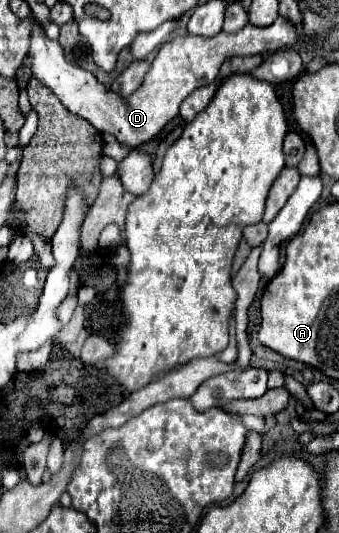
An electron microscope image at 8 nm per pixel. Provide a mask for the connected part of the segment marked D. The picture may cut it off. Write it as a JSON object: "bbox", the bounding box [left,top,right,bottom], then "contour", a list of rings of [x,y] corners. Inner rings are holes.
{"bbox":[27,19,309,149],"contour":[[[277,19],[269,27],[255,27],[255,25],[245,25],[239,33],[219,33],[215,37],[171,37],[171,41],[163,43],[151,69],[147,71],[143,85],[127,99],[119,97],[117,93],[105,89],[103,83],[99,83],[89,71],[81,69],[79,65],[73,65],[65,59],[63,49],[57,41],[51,41],[45,37],[45,33],[35,27],[29,53],[27,57],[31,59],[31,69],[33,77],[43,81],[59,99],[63,105],[67,105],[69,111],[77,113],[79,117],[87,119],[97,131],[101,133],[113,133],[115,139],[129,147],[135,149],[141,143],[147,143],[153,139],[173,117],[179,115],[179,105],[181,101],[193,93],[195,89],[209,85],[217,79],[219,67],[223,65],[225,59],[233,55],[257,55],[257,53],[269,53],[277,51],[283,47],[295,47],[299,39],[309,41],[303,35],[303,27],[289,25],[285,19]]]}

